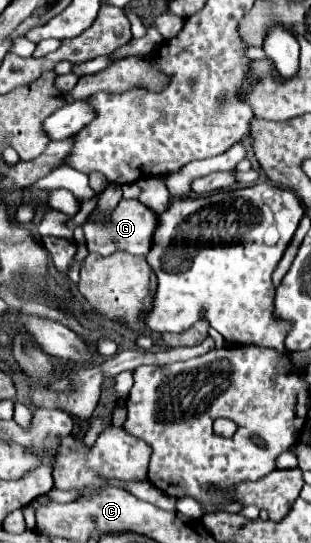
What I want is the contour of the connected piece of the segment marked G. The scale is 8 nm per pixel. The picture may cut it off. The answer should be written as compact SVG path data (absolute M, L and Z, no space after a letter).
M121 200L107 216L91 214L83 224L83 234L87 240L87 248L99 252L103 256L115 252L129 252L129 254L147 254L151 248L151 234L157 226L157 216L145 208L137 200Z

